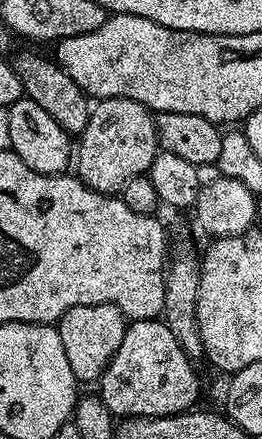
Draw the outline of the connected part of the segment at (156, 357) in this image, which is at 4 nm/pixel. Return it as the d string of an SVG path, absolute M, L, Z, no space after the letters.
M163 320L133 321L125 328L118 351L100 376L98 396L116 419L186 413L200 397L200 377L195 367Z

